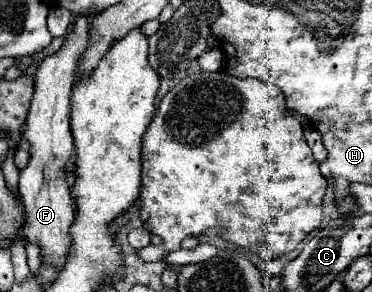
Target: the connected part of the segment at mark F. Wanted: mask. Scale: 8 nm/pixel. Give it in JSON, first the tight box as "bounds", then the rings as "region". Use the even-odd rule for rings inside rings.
{"bounds":[19,16,89,274],"region":[[[85,16],[75,18],[71,30],[63,36],[61,48],[47,56],[35,72],[35,94],[25,122],[25,134],[31,150],[31,160],[19,178],[19,194],[25,206],[23,234],[29,244],[39,246],[39,260],[43,266],[53,268],[57,274],[67,264],[71,252],[71,224],[75,220],[75,206],[71,188],[67,184],[67,170],[73,158],[73,136],[71,136],[71,84],[77,70],[77,62],[87,50],[89,22]]]}

